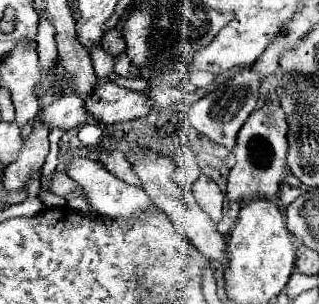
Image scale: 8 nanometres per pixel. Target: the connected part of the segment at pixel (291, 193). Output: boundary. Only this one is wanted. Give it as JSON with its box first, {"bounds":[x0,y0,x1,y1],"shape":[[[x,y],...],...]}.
{"bounds":[279,183,303,209],"shape":[[[281,183],[281,191],[279,191],[279,207],[285,209],[291,201],[295,201],[303,191],[301,189],[295,189],[295,187],[289,187],[287,183]]]}

